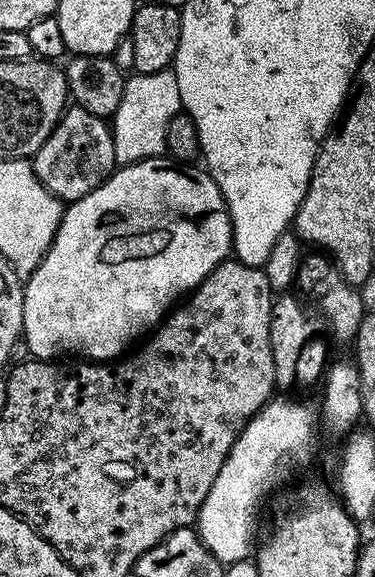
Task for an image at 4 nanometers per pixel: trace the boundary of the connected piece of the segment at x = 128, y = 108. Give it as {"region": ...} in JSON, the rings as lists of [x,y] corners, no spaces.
{"region":[[[175,70],[138,75],[129,74],[124,81],[122,105],[118,105],[110,120],[114,137],[114,153],[117,164],[127,165],[143,159],[154,159],[165,154],[168,147],[168,130],[172,118],[181,114],[180,94]]]}

